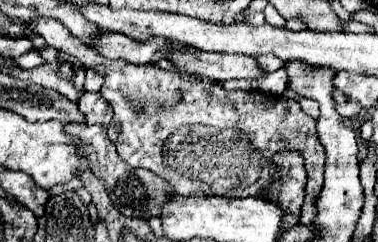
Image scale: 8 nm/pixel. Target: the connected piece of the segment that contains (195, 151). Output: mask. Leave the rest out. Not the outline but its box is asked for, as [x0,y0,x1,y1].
[31,18,327,224]

